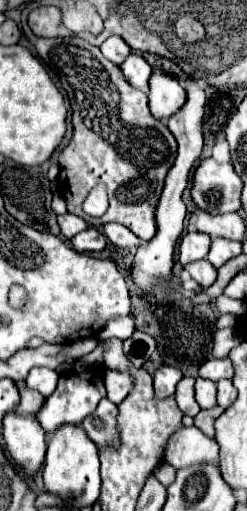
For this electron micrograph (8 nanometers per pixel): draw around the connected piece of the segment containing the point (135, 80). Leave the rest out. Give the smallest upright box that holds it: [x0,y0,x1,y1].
[120,53,152,93]

